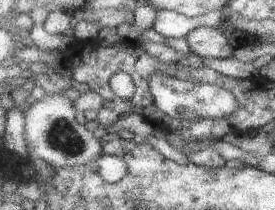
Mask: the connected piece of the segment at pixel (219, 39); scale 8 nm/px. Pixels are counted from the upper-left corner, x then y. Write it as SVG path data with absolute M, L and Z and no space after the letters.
M201 26L186 36L190 48L200 57L229 58L233 57L233 47L230 45L230 34L225 29Z

